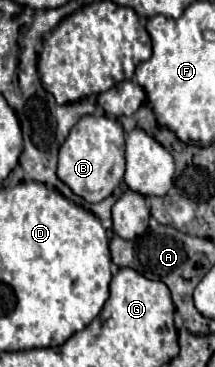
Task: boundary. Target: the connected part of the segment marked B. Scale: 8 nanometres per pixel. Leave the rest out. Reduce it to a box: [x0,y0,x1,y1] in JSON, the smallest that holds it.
[57,116,125,202]

